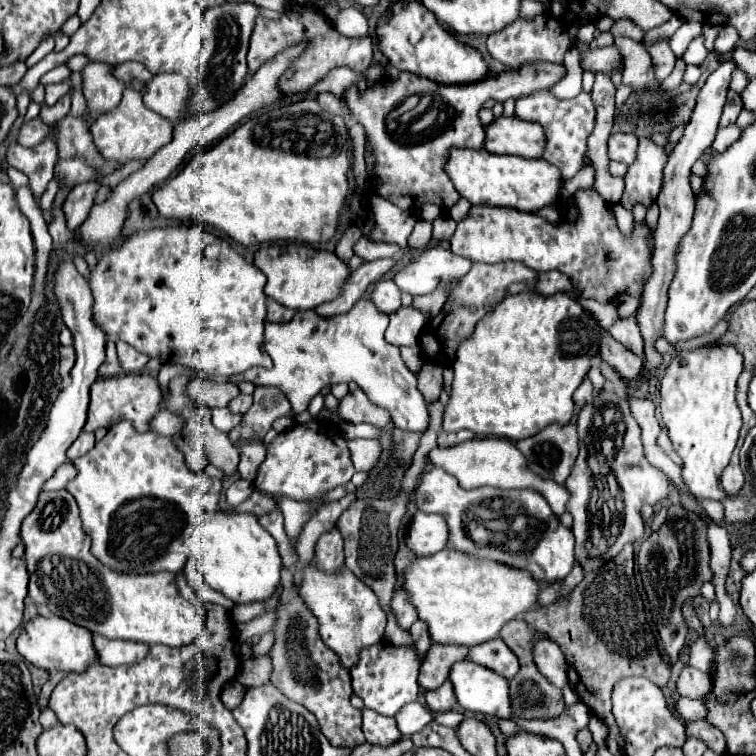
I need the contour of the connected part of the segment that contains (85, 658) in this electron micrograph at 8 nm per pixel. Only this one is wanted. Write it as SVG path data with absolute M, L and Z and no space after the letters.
M37 616L25 622L19 638L17 652L37 668L43 670L65 670L65 672L83 672L95 660L95 648L91 632L81 626L63 620L59 616Z

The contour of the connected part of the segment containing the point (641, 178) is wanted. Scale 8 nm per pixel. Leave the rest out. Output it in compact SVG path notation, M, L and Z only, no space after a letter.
M639 138L637 158L625 174L625 192L621 204L627 210L631 210L635 202L643 202L647 208L651 206L661 190L663 169L667 161L668 156L661 146L653 144L649 138Z

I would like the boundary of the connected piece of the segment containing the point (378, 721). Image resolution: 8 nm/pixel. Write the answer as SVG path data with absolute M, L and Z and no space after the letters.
M363 708L363 734L367 742L379 744L379 746L391 746L401 738L395 718L375 714L373 710L367 710L367 708Z

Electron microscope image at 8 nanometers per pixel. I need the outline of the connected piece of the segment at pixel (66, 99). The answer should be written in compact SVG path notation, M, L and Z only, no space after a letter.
M67 93L53 106L42 105L40 110L40 117L44 123L51 125L62 118L64 118L70 111L71 96Z

